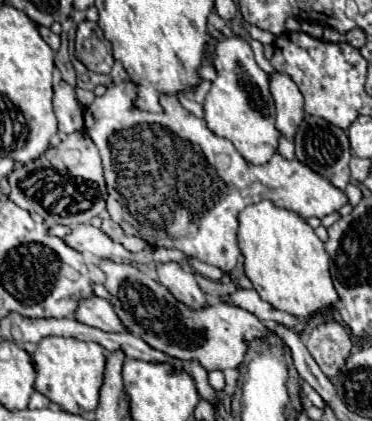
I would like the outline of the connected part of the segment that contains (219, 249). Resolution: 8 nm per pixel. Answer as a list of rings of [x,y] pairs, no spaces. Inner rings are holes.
[[[121,82],[107,88],[107,92],[93,100],[91,106],[85,108],[85,132],[91,136],[95,146],[99,148],[99,154],[103,158],[105,166],[105,182],[107,182],[107,210],[111,214],[111,220],[117,222],[125,234],[141,236],[151,246],[165,246],[165,248],[177,248],[189,256],[199,258],[201,262],[213,264],[221,268],[223,272],[231,272],[237,266],[237,260],[241,256],[237,246],[237,214],[249,206],[251,202],[259,202],[263,198],[273,200],[281,208],[291,208],[299,212],[305,218],[317,216],[323,218],[327,214],[337,212],[341,206],[349,204],[349,198],[345,190],[335,188],[331,180],[325,176],[319,176],[315,170],[307,168],[301,160],[287,160],[281,154],[275,154],[267,164],[251,164],[247,162],[235,146],[215,136],[203,118],[193,116],[187,112],[177,96],[163,94],[159,96],[163,112],[153,114],[147,110],[137,108],[137,86],[133,82]],[[217,156],[227,156],[229,166],[217,168]],[[167,206],[173,214],[173,218],[167,220]]]

